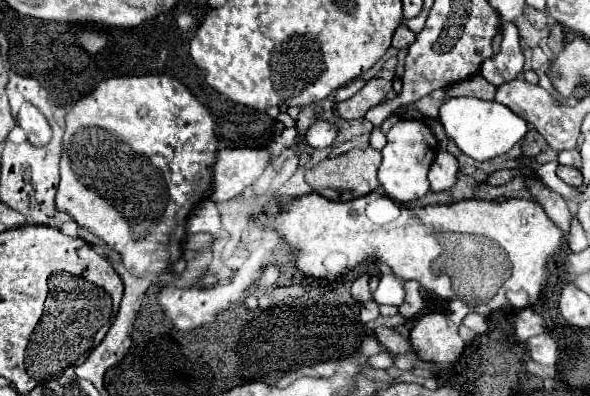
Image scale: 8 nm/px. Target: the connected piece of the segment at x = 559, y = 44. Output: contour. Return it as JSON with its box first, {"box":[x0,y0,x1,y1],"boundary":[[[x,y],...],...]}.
{"box":[547,23,563,53],"boundary":[[[559,23],[551,25],[547,45],[549,45],[549,49],[551,49],[553,53],[559,53],[559,51],[563,49],[563,25],[559,25]]]}

